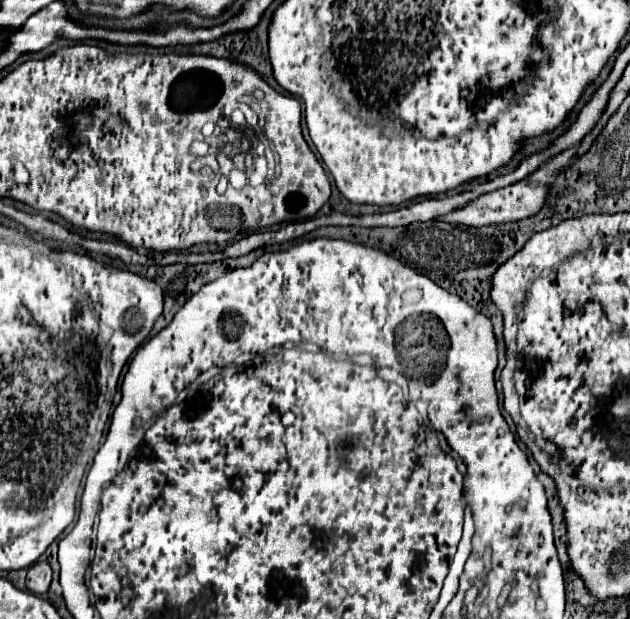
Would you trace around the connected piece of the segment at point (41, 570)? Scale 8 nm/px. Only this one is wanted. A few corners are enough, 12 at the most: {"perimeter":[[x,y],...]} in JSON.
{"perimeter":[[46,562],[30,566],[26,588],[44,594],[52,582],[52,570]]}

